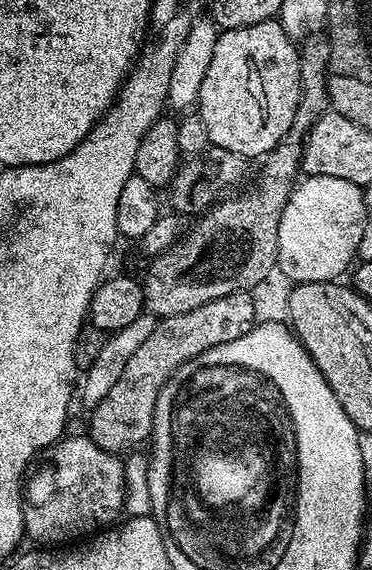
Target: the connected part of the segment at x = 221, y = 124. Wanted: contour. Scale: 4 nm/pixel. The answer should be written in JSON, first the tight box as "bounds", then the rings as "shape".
{"bounds":[198,19,302,157],"shape":[[[268,19],[258,25],[246,25],[233,31],[220,31],[217,34],[214,57],[210,57],[210,69],[206,69],[206,78],[202,80],[198,100],[198,114],[211,146],[245,157],[263,157],[284,142],[300,104],[302,55],[299,50],[296,52],[296,47],[297,44],[276,19]]]}

